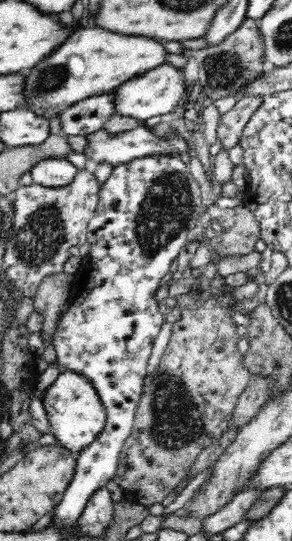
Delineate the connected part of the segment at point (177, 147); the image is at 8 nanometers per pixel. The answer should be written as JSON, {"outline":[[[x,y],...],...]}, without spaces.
{"outline":[[[146,124],[138,125],[136,128],[120,133],[110,133],[104,129],[98,130],[88,135],[88,141],[90,141],[90,146],[84,150],[86,158],[98,163],[107,162],[114,167],[134,158],[144,158],[144,156],[179,157],[182,154],[188,154],[192,150],[192,144],[186,140],[186,137],[182,137],[180,133],[176,132],[176,129],[170,128],[164,136],[158,136]]]}

